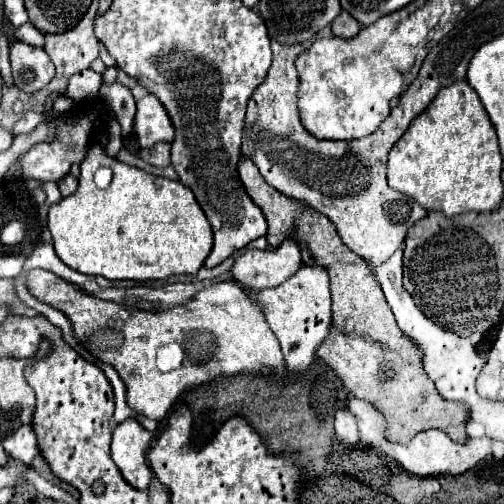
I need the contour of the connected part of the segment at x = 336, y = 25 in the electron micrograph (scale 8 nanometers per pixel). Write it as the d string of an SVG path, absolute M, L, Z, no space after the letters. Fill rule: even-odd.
M343 10L343 12L333 20L331 30L333 30L333 34L339 36L339 38L353 38L353 36L361 30L361 24L359 24L349 12Z

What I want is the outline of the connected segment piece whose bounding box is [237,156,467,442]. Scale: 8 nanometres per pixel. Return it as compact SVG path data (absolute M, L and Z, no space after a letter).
M247 156L239 158L237 170L249 198L263 210L267 218L267 242L271 246L279 246L285 238L293 238L305 246L303 264L325 266L329 270L333 328L327 340L319 346L317 356L323 358L329 368L333 368L349 394L369 400L383 412L389 424L389 440L407 442L417 432L437 428L443 430L451 440L465 442L467 408L459 402L445 402L439 396L433 382L423 372L421 356L413 342L397 328L393 312L385 302L385 296L365 258L357 256L343 244L335 224L327 216L271 188L263 180L259 168L255 168Z

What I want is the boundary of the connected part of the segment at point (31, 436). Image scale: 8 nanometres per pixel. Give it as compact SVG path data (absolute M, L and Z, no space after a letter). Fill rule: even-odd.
M21 426L13 436L3 440L3 448L7 452L7 456L23 462L23 464L31 464L31 460L39 454L37 438L31 426Z

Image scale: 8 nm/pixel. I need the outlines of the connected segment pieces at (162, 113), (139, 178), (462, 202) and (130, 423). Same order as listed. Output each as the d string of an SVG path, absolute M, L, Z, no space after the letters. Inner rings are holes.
M153 94L137 100L137 114L135 114L135 134L141 148L151 148L157 142L173 142L175 128L167 110Z
M93 144L81 162L81 178L75 194L49 206L49 232L57 256L73 270L103 276L107 280L165 280L173 274L197 274L213 248L213 230L193 192L177 180L147 174L107 156L101 144Z
M459 80L449 88L439 90L427 110L415 118L407 134L393 146L393 150L389 152L387 168L387 180L393 190L413 198L419 206L429 212L443 212L443 216L447 218L465 212L491 212L497 210L503 200L503 160L499 154L497 134L489 122L485 108L481 106L481 100L475 96L475 92L465 80Z
M127 418L113 430L111 458L121 470L123 478L139 490L145 490L151 480L147 452L151 450L153 434L147 432L137 420Z

